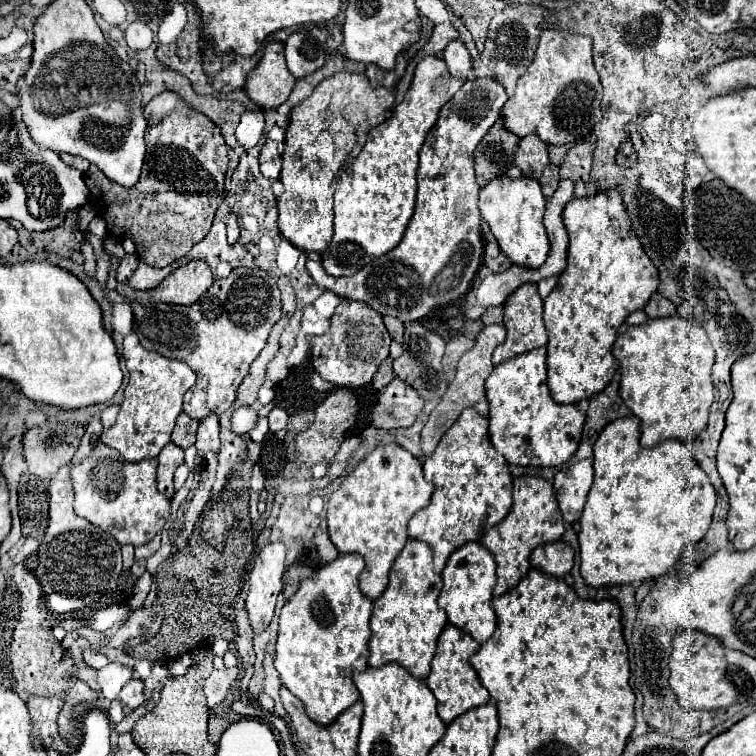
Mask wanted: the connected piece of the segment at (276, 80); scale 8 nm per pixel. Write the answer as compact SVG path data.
M273 40L265 46L263 56L259 64L253 68L253 72L247 74L243 88L247 96L259 108L265 110L265 108L275 108L283 104L289 98L293 84L295 84L295 78L287 70L283 44Z

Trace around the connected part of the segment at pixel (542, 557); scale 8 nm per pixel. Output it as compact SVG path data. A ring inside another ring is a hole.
M557 540L535 548L535 552L531 554L531 566L543 570L545 574L563 578L565 574L571 572L573 558L575 558L573 548L567 542Z

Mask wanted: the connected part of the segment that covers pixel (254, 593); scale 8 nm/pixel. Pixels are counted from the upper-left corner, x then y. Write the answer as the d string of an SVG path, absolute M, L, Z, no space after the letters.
M269 542L261 548L253 570L249 574L249 594L247 594L247 612L253 630L261 632L269 626L275 610L279 592L283 590L283 572L285 572L285 544Z

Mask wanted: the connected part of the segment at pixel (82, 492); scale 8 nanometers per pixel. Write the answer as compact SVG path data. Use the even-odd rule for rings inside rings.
M99 440L89 458L71 466L75 512L109 532L119 544L145 544L163 528L171 512L171 500L157 492L155 472L157 460L147 458L135 464L119 460L119 454Z

